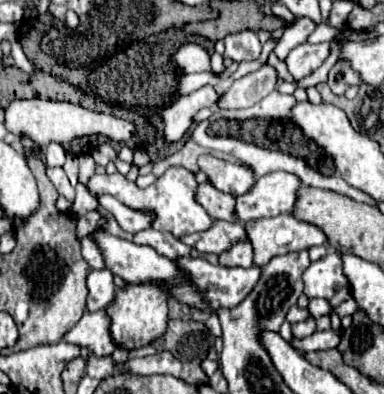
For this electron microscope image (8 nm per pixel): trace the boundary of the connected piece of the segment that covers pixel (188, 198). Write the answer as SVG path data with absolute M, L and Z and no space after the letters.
M170 168L170 170L166 170L152 186L148 186L144 190L138 188L134 182L126 180L120 172L116 172L116 174L102 174L102 176L96 174L88 182L88 188L94 194L100 194L100 192L112 194L122 204L126 204L126 206L130 206L134 210L146 210L146 208L154 210L156 212L156 220L154 220L152 228L172 232L176 238L180 238L184 234L208 230L212 226L212 222L214 222L206 214L206 210L196 202L196 198L194 198L196 186L198 186L198 182L194 180L194 174L190 170L186 170L186 168Z

